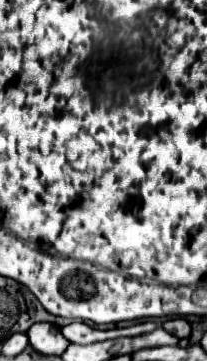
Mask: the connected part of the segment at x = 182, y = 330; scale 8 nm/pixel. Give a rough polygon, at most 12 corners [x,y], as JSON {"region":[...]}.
{"region":[[169,319],[163,329],[179,339],[189,337],[191,325],[185,319]]}

